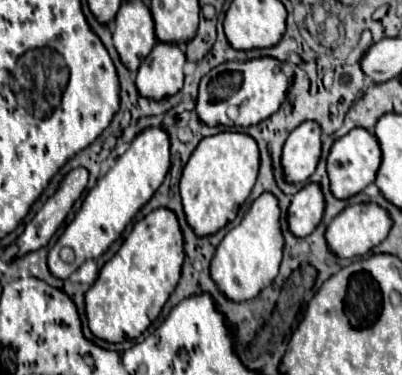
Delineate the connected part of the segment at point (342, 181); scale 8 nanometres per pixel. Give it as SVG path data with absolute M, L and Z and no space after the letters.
M362 127L352 129L350 133L346 133L344 137L336 139L336 143L330 149L328 155L328 177L330 177L330 189L338 199L348 199L356 193L360 193L368 183L372 183L376 179L376 171L380 167L380 143L378 139Z

